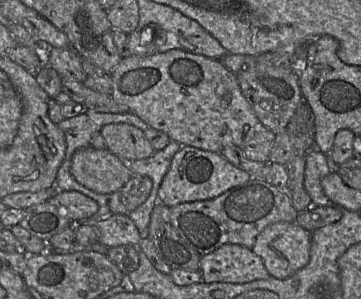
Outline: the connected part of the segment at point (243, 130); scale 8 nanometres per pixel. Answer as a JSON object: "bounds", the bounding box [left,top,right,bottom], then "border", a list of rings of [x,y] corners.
{"bounds":[110,49,260,153],"border":[[[171,49],[149,56],[124,57],[110,75],[111,95],[116,103],[127,106],[129,113],[138,116],[150,128],[166,133],[170,140],[182,146],[217,153],[228,146],[242,149],[260,123],[242,93],[236,75],[219,59]]]}

